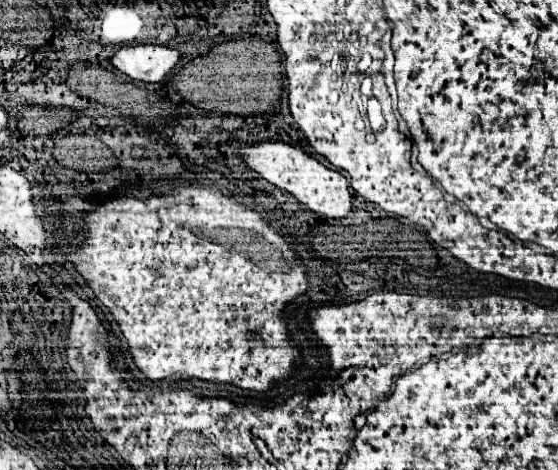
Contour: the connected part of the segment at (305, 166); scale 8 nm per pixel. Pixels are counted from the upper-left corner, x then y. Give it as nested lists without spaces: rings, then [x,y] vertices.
[[[260,141],[250,147],[244,147],[240,155],[244,157],[250,169],[260,173],[272,185],[290,191],[308,209],[332,219],[346,217],[352,211],[352,195],[348,191],[346,177],[334,169],[324,167],[320,161],[316,161],[312,155],[304,153],[302,149],[282,141]]]

